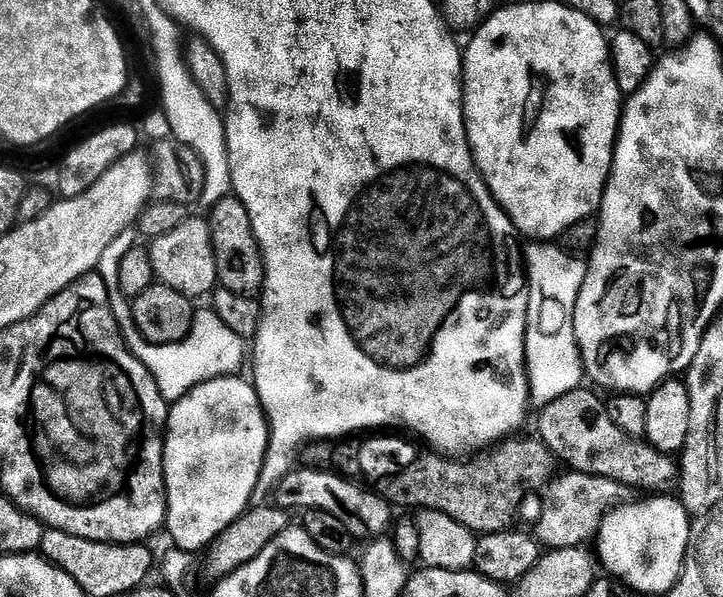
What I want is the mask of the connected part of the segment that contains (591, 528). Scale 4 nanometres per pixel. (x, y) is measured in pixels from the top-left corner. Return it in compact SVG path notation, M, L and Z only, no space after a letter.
M571 470L565 473L565 476L557 475L547 485L543 493L544 509L540 512L540 521L536 524L536 532L534 531L535 537L550 550L587 545L587 540L597 535L609 508L621 499L621 485L615 484L613 480Z

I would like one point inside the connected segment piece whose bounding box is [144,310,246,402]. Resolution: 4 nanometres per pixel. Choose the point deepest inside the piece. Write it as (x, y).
(211, 350)

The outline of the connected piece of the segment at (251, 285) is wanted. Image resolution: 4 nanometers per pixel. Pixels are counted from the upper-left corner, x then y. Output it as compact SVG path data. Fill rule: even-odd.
M229 194L210 208L210 214L212 216L207 217L207 222L214 246L219 287L226 292L259 297L264 290L264 255L254 234L254 226L250 222L246 206L235 194Z

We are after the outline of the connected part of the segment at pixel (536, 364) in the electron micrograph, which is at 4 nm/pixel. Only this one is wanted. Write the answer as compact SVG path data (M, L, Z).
M532 242L526 248L526 291L528 329L525 361L528 365L530 396L543 406L570 394L585 383L584 360L574 334L574 310L584 281L585 261L569 256L552 242Z

